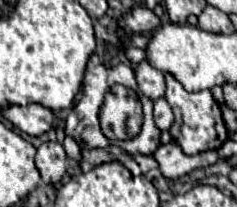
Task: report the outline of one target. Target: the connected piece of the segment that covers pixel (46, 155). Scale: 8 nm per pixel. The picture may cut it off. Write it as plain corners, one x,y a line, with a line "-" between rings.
47,141
37,149
37,157
35,157
35,165
41,173
43,183
59,183
61,177
65,175
67,167
71,165
71,159
67,157
67,153
63,151
63,145
57,141

